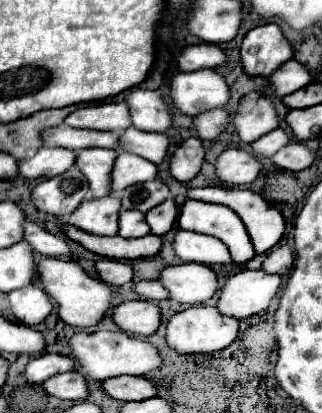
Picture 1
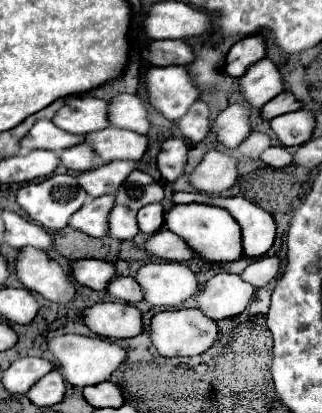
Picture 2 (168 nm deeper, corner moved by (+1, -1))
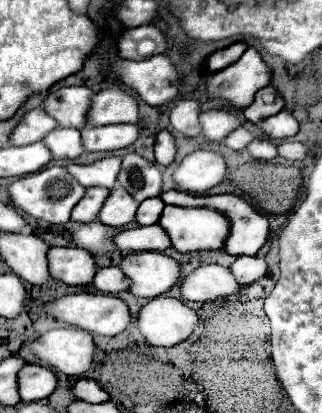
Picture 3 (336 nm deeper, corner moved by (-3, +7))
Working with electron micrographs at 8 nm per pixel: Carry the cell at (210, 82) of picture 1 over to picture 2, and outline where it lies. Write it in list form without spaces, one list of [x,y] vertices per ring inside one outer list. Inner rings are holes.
[[[183,66],[149,68],[145,74],[145,90],[151,106],[167,120],[185,116],[189,106],[199,98],[199,92]]]

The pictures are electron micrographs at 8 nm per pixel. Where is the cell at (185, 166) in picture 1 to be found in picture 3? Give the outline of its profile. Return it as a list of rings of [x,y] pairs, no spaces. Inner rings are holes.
[[[161,130],[157,134],[157,142],[155,142],[155,158],[157,158],[157,162],[161,166],[169,166],[175,160],[175,154],[177,154],[175,138],[167,130]]]

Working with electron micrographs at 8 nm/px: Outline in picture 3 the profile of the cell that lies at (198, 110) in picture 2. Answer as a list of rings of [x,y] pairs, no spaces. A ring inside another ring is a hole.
[[[181,100],[171,110],[171,124],[177,132],[185,136],[199,136],[201,134],[199,114],[201,114],[201,106],[197,100]]]

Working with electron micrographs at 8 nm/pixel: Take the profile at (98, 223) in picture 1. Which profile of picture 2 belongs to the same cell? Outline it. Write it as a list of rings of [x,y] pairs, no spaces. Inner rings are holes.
[[[99,196],[93,198],[81,212],[75,212],[69,224],[89,236],[105,236],[107,234],[107,216],[115,204],[115,196]]]

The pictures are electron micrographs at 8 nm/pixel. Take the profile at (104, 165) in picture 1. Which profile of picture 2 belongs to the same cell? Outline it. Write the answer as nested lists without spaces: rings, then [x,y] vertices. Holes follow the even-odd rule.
[[[83,142],[83,144],[77,144],[73,148],[65,148],[59,152],[59,160],[65,168],[69,170],[75,170],[75,172],[85,172],[85,170],[91,170],[95,168],[95,152],[93,148]]]

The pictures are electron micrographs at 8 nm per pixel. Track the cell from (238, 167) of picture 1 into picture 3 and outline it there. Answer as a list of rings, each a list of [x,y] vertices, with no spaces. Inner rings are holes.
[[[213,150],[191,152],[173,174],[175,182],[179,184],[179,190],[191,194],[203,194],[205,190],[221,184],[225,176],[227,176],[225,158]]]

